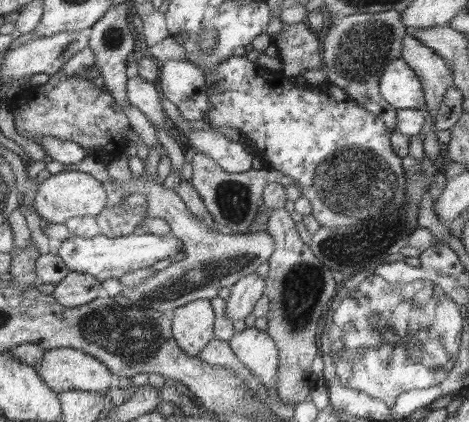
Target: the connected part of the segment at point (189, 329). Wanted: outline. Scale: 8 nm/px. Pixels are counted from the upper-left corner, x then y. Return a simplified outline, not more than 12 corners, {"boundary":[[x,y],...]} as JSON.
{"boundary":[[208,299],[175,308],[172,330],[194,357],[214,339]]}

